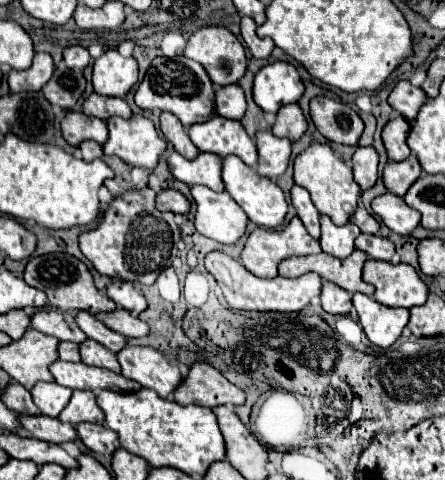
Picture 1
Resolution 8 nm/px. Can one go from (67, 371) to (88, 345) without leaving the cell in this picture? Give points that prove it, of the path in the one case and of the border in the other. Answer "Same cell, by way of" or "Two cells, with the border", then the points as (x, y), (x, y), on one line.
Two cells, with the border (82, 361), (85, 364), (88, 364), (89, 366), (106, 368), (107, 370), (111, 370), (111, 372), (116, 372), (117, 374), (121, 373)

